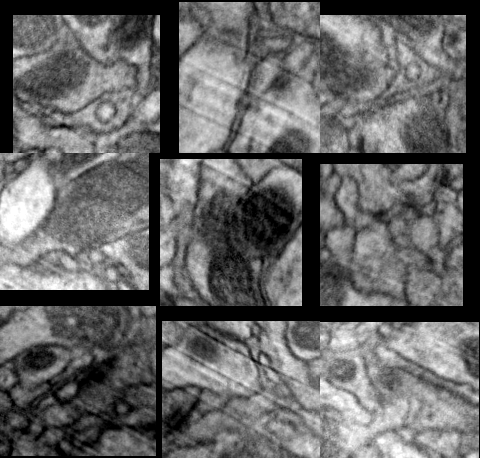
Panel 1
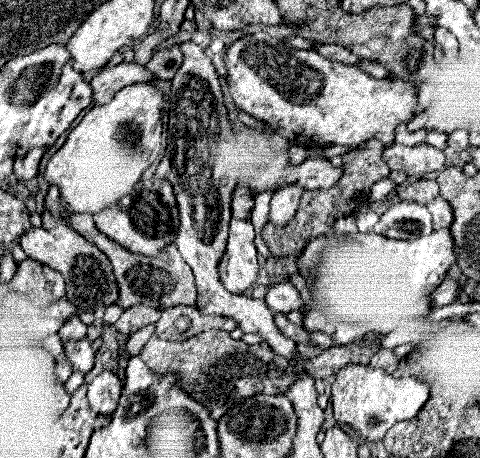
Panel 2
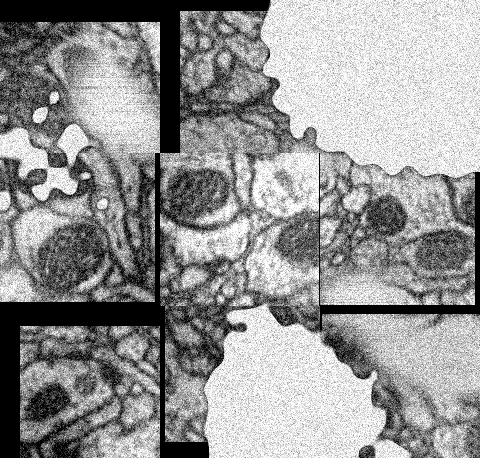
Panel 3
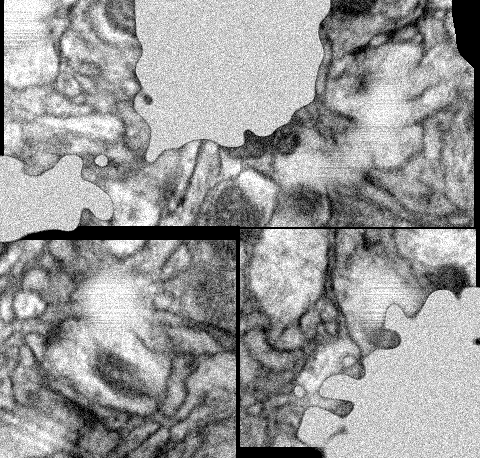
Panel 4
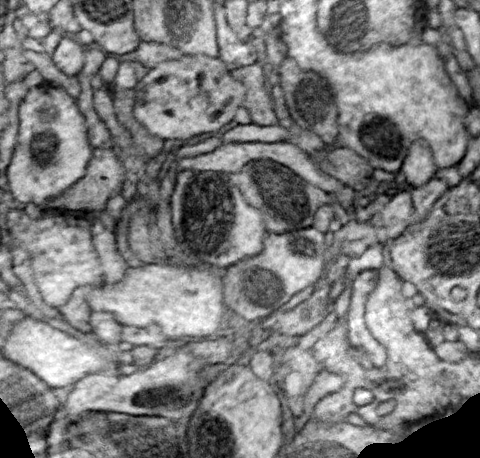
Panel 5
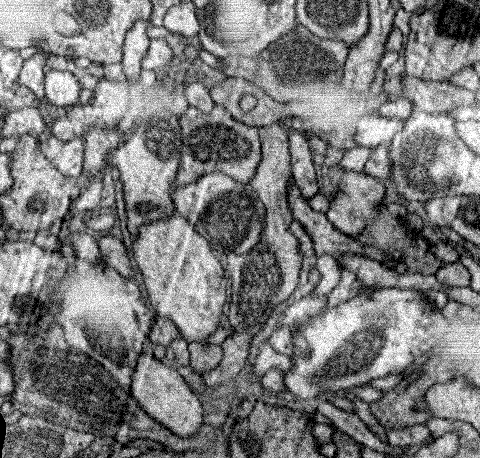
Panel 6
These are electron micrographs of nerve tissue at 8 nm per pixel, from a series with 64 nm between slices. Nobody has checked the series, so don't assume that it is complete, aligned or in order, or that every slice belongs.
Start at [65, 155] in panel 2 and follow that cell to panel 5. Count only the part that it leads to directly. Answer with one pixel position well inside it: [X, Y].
[184, 303]

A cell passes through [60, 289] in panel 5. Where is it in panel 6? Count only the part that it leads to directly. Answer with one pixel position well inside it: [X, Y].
[268, 358]

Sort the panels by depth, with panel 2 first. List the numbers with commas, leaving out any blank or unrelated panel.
2, 1, 6, 4, 3, 5

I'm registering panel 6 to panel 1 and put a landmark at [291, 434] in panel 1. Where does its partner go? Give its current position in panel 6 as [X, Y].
[380, 123]

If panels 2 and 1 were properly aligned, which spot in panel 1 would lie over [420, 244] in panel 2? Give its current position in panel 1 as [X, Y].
[30, 344]

